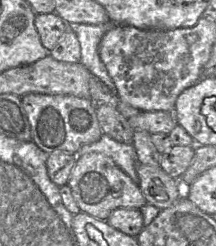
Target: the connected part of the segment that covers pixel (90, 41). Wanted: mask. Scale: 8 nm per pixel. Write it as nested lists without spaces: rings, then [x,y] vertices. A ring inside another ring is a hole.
[[[111,22],[100,25],[68,24],[68,30],[73,31],[79,41],[81,50],[80,63],[87,68],[92,76],[98,78],[113,94],[116,94],[115,84],[99,56],[100,40],[113,25]]]

